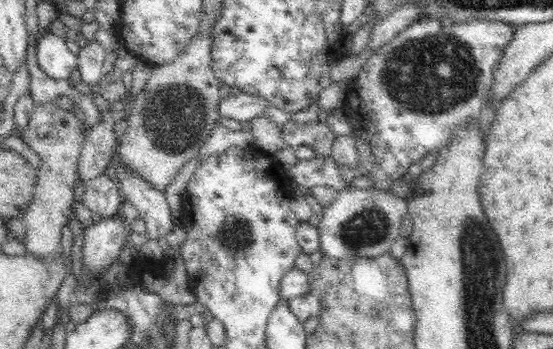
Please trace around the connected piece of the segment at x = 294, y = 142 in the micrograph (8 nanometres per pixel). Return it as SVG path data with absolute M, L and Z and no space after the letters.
M287 120L280 127L280 134L286 145L294 149L302 145L309 146L315 150L314 157L321 159L332 155L332 145L337 137L326 121L319 120L309 123Z

